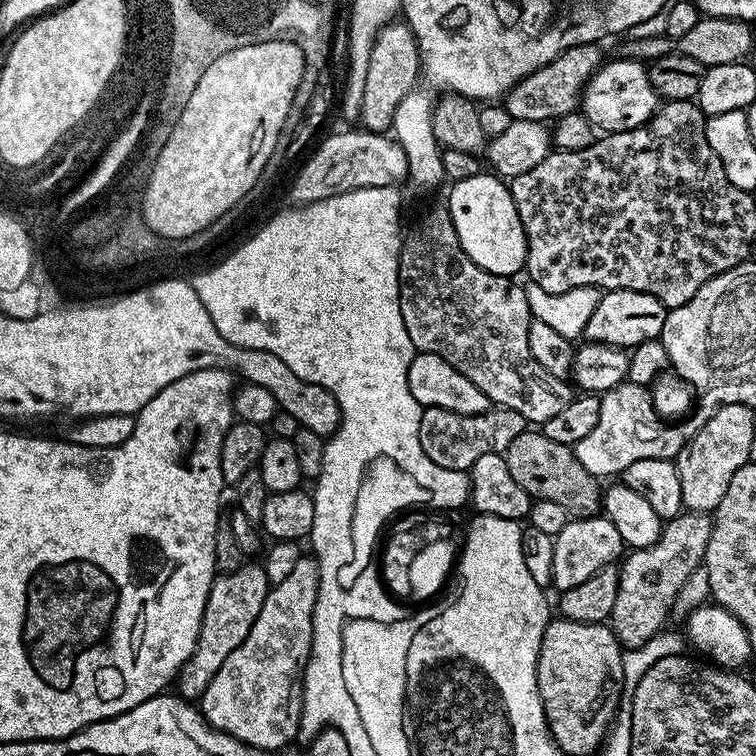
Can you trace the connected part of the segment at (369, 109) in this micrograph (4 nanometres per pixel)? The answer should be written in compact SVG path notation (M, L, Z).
M393 22L380 29L366 66L366 86L362 90L362 102L358 109L358 120L364 123L361 125L370 132L387 133L402 98L417 87L421 76L420 48L411 26L407 22Z

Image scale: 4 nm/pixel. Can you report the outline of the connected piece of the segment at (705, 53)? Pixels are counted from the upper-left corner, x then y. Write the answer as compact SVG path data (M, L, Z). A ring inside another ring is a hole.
M701 15L700 20L686 34L675 37L674 44L669 37L663 34L643 34L637 40L628 40L621 46L619 55L625 60L638 60L651 62L662 58L667 52L681 52L684 56L694 58L702 62L705 69L714 66L726 66L738 64L749 59L752 52L752 28L753 25L746 20L734 18L714 18L713 16Z

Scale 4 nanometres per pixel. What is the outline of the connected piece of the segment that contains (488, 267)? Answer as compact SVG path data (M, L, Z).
M484 170L474 178L455 181L451 187L446 207L462 250L490 274L512 278L517 275L515 272L523 273L528 243L522 218L518 218L518 206L514 206L511 187L501 177Z

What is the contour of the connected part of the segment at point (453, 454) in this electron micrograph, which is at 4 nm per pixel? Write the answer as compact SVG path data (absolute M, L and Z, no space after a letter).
M499 406L489 407L487 412L482 414L454 414L454 410L445 408L426 408L422 414L422 422L418 426L418 434L422 442L422 450L426 450L426 458L430 462L438 462L438 466L467 472L482 458L482 454L503 454L526 430L526 421L522 414L518 414L509 408Z

